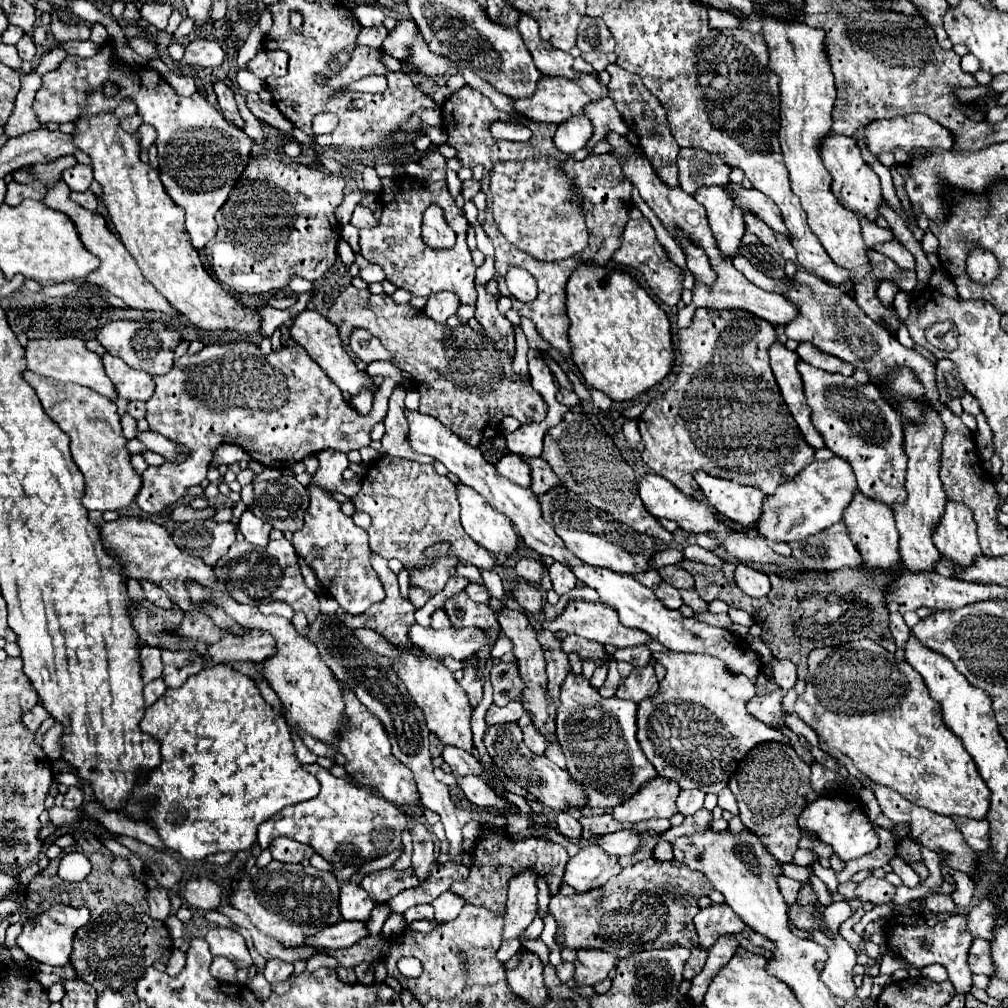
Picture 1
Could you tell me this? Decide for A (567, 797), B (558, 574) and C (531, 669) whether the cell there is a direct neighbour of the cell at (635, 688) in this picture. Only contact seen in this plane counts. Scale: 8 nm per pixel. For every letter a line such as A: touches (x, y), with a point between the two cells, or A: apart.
A: apart
B: apart
C: apart

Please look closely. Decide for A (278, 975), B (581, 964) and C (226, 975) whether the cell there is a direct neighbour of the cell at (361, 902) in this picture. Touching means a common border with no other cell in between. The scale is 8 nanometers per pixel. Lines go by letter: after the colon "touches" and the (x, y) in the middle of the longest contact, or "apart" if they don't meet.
A: apart
B: apart
C: apart

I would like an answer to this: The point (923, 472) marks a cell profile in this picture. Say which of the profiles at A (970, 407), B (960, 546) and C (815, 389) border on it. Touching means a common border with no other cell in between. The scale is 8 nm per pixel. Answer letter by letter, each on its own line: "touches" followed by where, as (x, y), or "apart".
A: apart
B: touches (934, 531)
C: touches (906, 467)

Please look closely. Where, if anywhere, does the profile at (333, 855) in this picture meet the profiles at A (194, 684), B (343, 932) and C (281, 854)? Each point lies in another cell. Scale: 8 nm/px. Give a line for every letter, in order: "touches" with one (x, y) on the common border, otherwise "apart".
A: touches (293, 804)
B: apart
C: touches (293, 839)

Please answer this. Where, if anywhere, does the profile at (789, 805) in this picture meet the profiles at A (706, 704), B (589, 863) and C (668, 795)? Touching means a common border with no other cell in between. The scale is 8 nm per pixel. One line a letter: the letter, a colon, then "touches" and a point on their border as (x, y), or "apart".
A: touches (748, 754)
B: apart
C: apart

